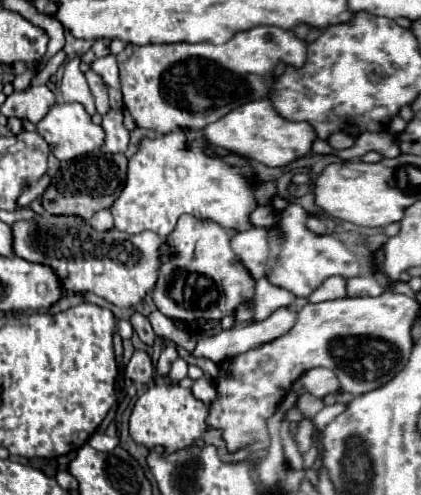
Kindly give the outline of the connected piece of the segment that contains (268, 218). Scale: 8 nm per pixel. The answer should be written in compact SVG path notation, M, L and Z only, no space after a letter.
M261 205L261 207L257 207L257 209L251 211L249 221L251 221L251 225L255 225L255 227L265 227L265 229L269 229L269 227L273 225L273 211L269 209L269 205Z

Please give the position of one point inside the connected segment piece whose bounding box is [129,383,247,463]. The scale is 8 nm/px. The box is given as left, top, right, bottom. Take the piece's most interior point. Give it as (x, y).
(168, 415)

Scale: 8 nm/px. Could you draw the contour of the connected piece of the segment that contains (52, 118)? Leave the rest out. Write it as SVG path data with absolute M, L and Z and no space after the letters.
M55 103L47 115L37 123L37 133L49 143L51 153L57 159L75 159L79 155L85 155L89 151L99 149L103 143L103 129L91 121L91 117L85 113L85 109L77 103Z

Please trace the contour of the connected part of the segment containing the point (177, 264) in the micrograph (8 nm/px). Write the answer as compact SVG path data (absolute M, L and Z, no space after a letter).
M183 215L165 237L165 243L169 245L169 253L163 253L159 259L159 277L151 291L153 303L163 315L187 323L197 317L221 321L231 315L239 303L253 297L255 281L241 261L237 261L229 247L229 233L221 225Z

